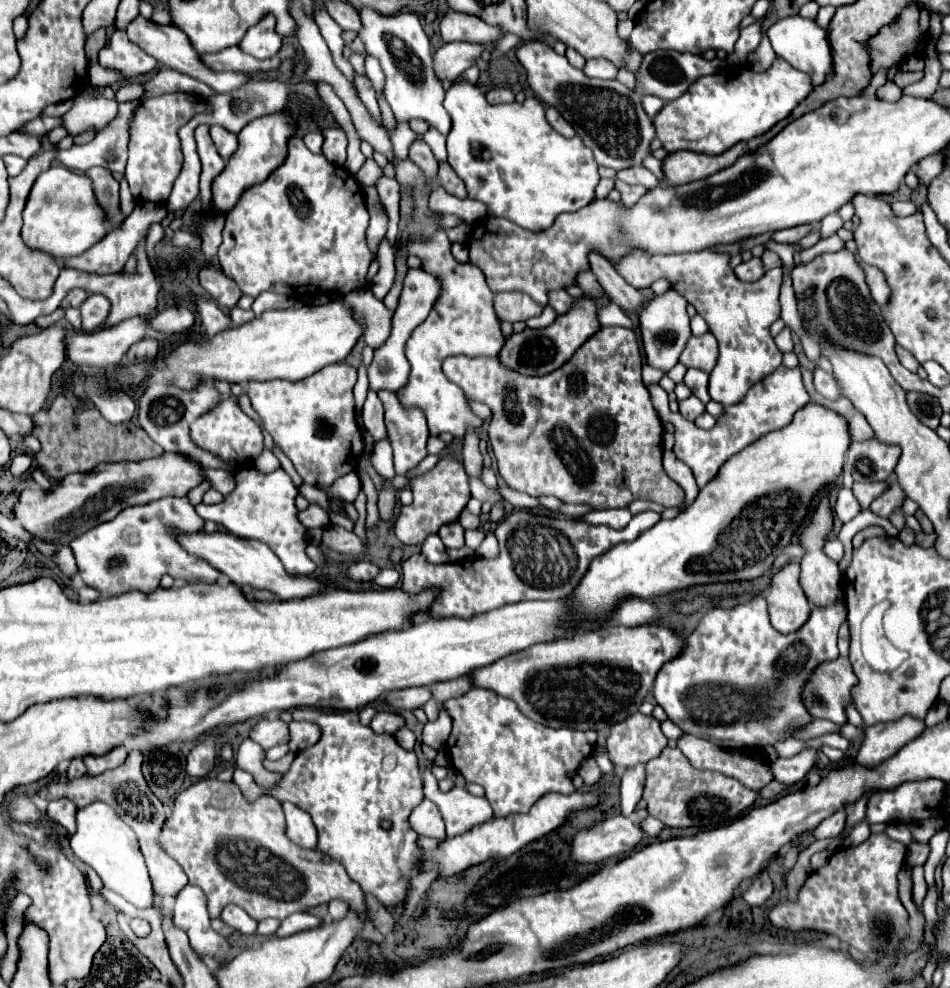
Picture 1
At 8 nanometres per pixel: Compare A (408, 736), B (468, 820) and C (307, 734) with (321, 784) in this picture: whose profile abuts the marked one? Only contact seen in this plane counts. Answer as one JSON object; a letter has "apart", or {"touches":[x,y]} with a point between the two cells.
{"A":{"touches":[401,745]},"B":{"touches":[422,785]},"C":{"touches":[319,729]}}

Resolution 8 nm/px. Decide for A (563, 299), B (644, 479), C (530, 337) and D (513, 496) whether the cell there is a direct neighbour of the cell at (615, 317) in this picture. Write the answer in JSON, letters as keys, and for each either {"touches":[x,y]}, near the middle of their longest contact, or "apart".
{"A":"apart","B":{"touches":[620,326]},"C":{"touches":[597,318]},"D":"apart"}

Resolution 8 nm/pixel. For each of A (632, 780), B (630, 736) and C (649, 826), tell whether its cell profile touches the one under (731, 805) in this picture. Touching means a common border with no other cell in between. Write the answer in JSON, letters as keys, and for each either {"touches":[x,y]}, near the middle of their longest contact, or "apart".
{"A":{"touches":[644,780]},"B":{"touches":[658,755]},"C":{"touches":[658,819]}}

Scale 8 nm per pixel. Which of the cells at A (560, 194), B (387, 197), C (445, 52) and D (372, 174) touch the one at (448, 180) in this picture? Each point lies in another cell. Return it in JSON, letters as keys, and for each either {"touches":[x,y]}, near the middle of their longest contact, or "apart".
{"A":{"touches":[458,176]},"B":"apart","C":"apart","D":"apart"}

